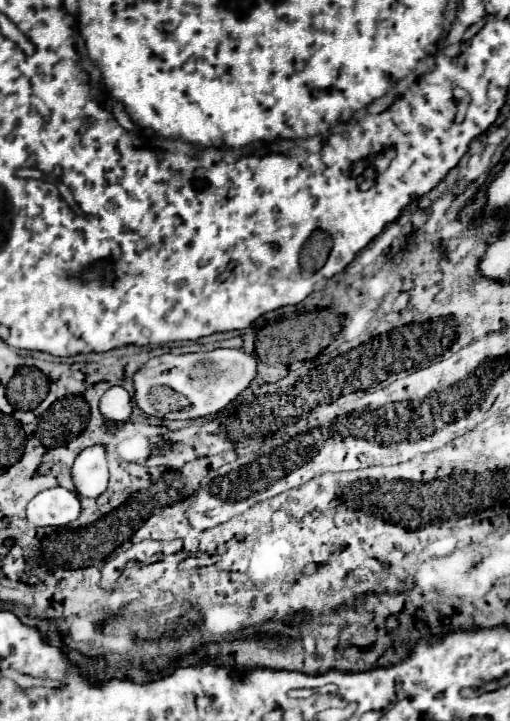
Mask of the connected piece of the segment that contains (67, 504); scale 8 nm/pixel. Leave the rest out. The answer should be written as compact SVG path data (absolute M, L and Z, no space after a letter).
M64 487L38 493L28 503L28 521L38 527L66 527L80 517L80 495Z

